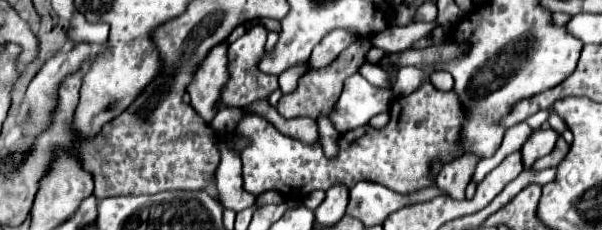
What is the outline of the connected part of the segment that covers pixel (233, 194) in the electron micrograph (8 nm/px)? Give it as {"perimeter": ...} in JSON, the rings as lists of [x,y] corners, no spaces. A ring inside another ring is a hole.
{"perimeter":[[[227,144],[219,146],[221,162],[215,170],[215,186],[219,192],[219,200],[225,208],[241,212],[255,204],[255,196],[243,190],[241,178],[241,158],[227,148]]]}

